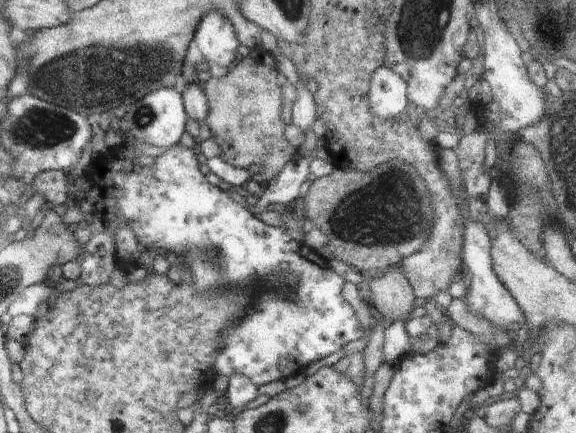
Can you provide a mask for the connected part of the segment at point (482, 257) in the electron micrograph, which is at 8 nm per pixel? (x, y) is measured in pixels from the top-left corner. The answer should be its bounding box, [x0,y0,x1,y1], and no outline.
[462,219,527,334]

